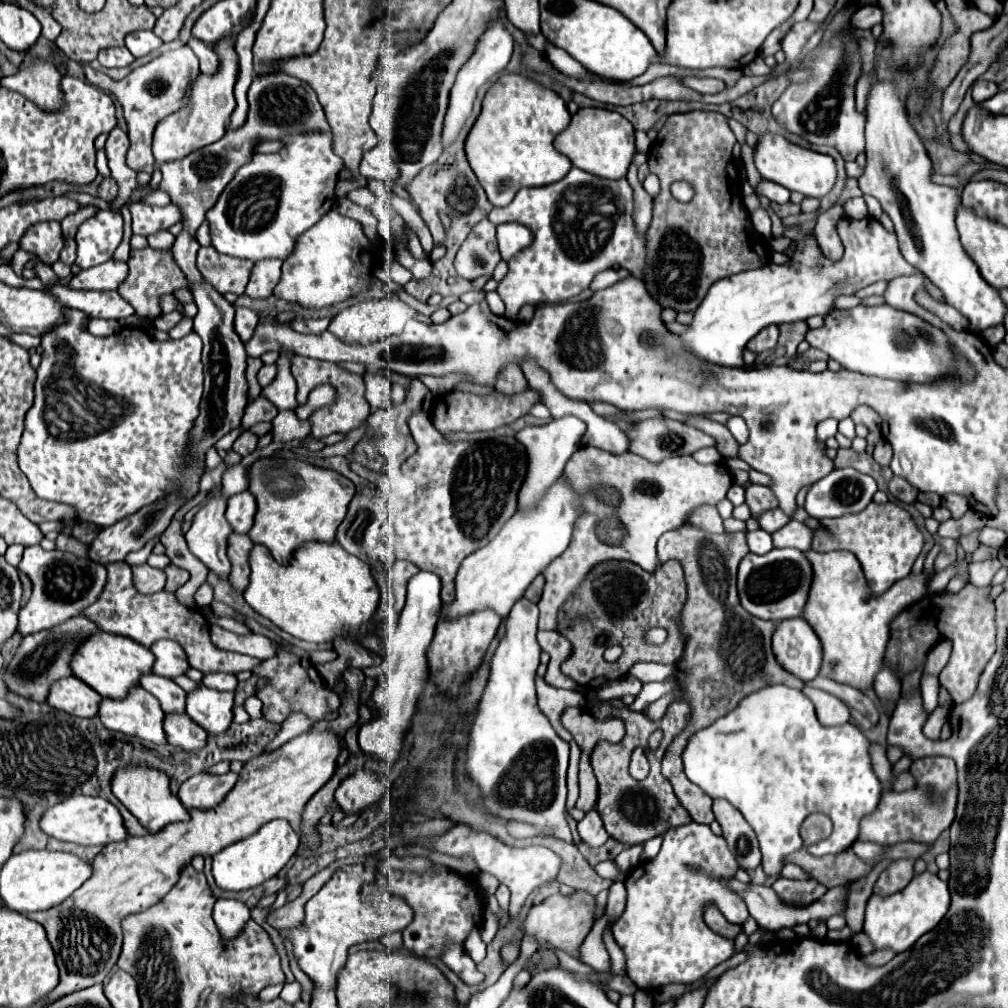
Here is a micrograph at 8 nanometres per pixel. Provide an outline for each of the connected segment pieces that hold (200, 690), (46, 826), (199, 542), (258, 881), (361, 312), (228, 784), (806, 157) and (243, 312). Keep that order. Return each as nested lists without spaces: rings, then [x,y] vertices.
[[[198,685],[186,693],[186,713],[208,733],[224,733],[232,723],[234,691],[216,691],[206,685]]]
[[[84,795],[66,797],[64,801],[46,809],[46,813],[40,817],[38,827],[48,837],[78,845],[108,845],[108,843],[124,841],[128,837],[118,809],[108,799],[102,797],[84,797]]]
[[[210,493],[208,501],[192,519],[192,527],[186,533],[190,551],[216,575],[228,577],[230,561],[226,555],[226,539],[232,533],[226,517],[226,499],[222,493]]]
[[[274,819],[266,825],[262,825],[256,833],[248,835],[246,839],[240,839],[240,841],[228,845],[226,849],[218,851],[212,857],[212,877],[214,877],[216,885],[224,891],[254,889],[280,873],[280,869],[296,853],[298,843],[300,843],[300,837],[294,833],[290,823],[284,819]]]
[[[394,295],[394,297],[386,297],[386,299],[362,301],[362,303],[356,303],[356,305],[350,305],[346,309],[342,309],[332,319],[328,331],[338,335],[346,343],[376,343],[376,341],[386,339],[390,335],[400,335],[406,329],[408,321],[417,321],[412,318],[411,314],[406,315],[406,305]]]
[[[198,773],[184,781],[178,789],[178,799],[186,809],[212,809],[232,791],[236,785],[238,775],[206,775]]]
[[[764,133],[758,139],[754,147],[754,163],[764,179],[774,181],[790,191],[798,191],[806,197],[824,197],[834,187],[836,181],[836,165],[830,155],[822,155],[812,149],[794,145],[780,133]]]
[[[234,305],[234,309],[236,309],[236,317],[234,317],[236,333],[238,333],[240,341],[246,343],[252,337],[252,333],[254,333],[254,327],[258,323],[258,315],[252,309],[242,307],[242,305]]]

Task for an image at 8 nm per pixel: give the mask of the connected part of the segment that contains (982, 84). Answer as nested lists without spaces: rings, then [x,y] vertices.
[[[978,79],[978,81],[972,85],[972,99],[974,99],[974,103],[982,103],[982,101],[994,97],[996,93],[998,93],[998,85],[992,83],[992,81]]]

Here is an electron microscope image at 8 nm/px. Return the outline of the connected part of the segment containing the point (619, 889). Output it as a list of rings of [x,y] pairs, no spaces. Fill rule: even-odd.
[[[613,882],[609,888],[605,914],[613,919],[618,918],[624,912],[627,901],[627,892],[623,882]]]

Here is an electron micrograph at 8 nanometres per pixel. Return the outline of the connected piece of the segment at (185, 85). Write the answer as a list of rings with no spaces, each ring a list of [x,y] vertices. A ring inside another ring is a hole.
[[[176,45],[174,51],[164,51],[162,55],[154,57],[150,63],[136,67],[130,75],[126,75],[122,81],[108,81],[108,89],[116,95],[116,99],[122,103],[124,117],[128,128],[128,136],[132,137],[126,165],[134,171],[154,171],[154,157],[152,157],[152,133],[160,119],[166,115],[178,111],[188,101],[188,89],[194,79],[194,73],[198,69],[198,57],[192,53],[186,45]]]

